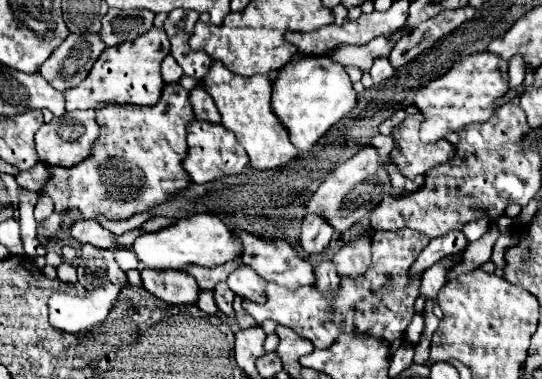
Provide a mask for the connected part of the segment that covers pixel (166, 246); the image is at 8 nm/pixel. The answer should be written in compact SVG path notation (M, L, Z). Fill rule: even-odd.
M190 215L178 219L170 227L140 235L132 245L132 251L150 269L180 271L188 263L202 267L216 267L228 263L240 255L240 241L216 215Z

